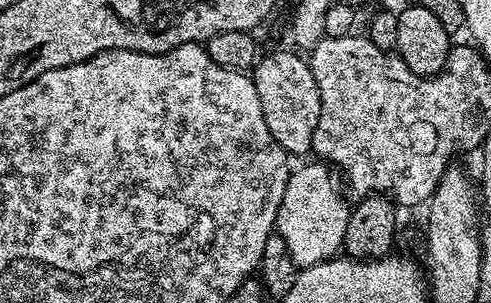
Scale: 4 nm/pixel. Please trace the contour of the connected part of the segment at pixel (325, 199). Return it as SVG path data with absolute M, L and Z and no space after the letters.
M313 159L310 165L301 165L290 172L283 199L279 203L275 231L287 245L289 257L299 267L332 261L342 252L347 231L350 202L345 202L333 186L330 166Z

